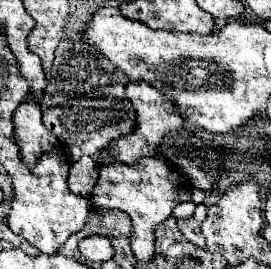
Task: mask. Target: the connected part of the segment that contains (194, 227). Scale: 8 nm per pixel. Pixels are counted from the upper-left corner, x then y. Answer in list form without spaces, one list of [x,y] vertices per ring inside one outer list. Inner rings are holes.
[[[199,204],[191,218],[177,219],[177,226],[181,234],[189,242],[193,242],[195,246],[201,246],[201,248],[205,248],[205,238],[201,234],[201,222],[205,220],[205,216],[207,216],[207,208],[203,204]]]

